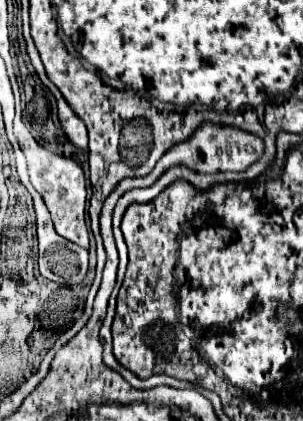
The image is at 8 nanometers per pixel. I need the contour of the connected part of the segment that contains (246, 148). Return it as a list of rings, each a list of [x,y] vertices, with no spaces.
[[[202,122],[196,132],[184,140],[184,142],[178,142],[174,144],[174,148],[170,148],[160,160],[158,164],[154,166],[154,170],[142,178],[124,178],[116,190],[118,194],[124,194],[126,190],[132,190],[132,188],[142,188],[142,186],[150,186],[156,182],[156,178],[168,170],[170,166],[174,164],[184,164],[192,170],[198,170],[198,172],[204,172],[204,174],[212,174],[212,172],[218,172],[218,170],[232,170],[232,172],[242,172],[246,170],[252,162],[256,162],[260,158],[260,154],[264,152],[264,142],[262,138],[258,138],[256,134],[252,132],[246,132],[246,130],[240,130],[236,126],[222,126],[222,124],[214,124],[214,122]]]

